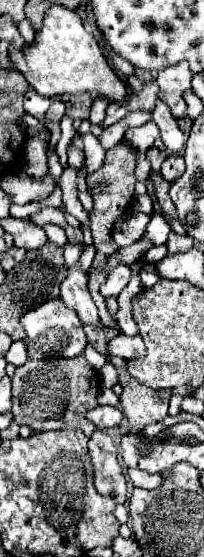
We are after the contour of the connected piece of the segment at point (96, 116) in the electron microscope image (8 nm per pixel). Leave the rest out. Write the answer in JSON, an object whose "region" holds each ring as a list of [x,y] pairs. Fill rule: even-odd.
{"region":[[[97,98],[97,100],[93,102],[89,116],[92,124],[101,124],[104,121],[108,105],[109,102],[103,98]]]}

